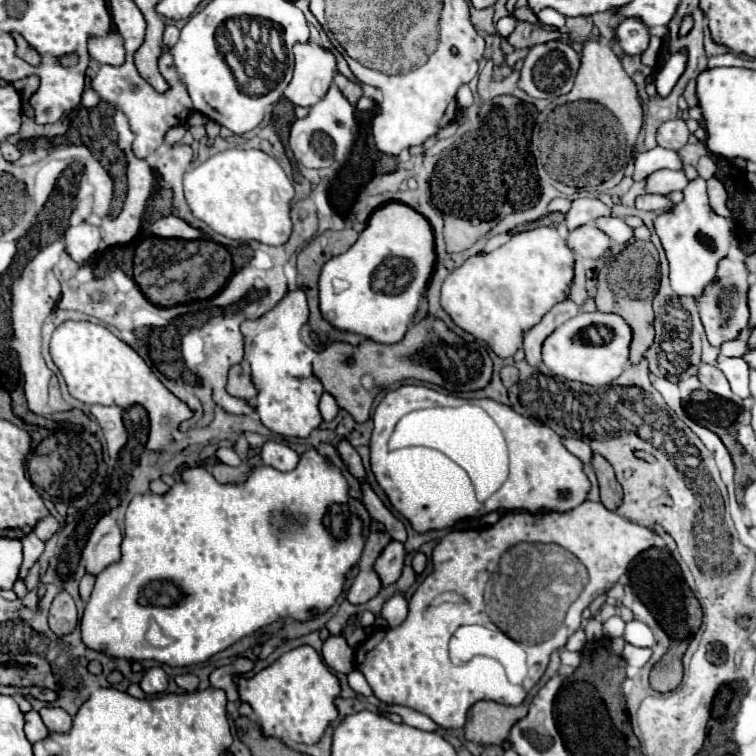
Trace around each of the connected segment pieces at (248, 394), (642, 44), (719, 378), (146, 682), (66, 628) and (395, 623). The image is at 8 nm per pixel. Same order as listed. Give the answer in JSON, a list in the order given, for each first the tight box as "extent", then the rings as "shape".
[{"extent":[226,358,258,400],"shape":[[[246,358],[238,364],[238,366],[232,366],[230,368],[230,374],[228,374],[228,386],[226,390],[236,396],[236,398],[242,398],[242,400],[252,400],[258,390],[252,382],[252,372],[250,372],[250,364],[246,362]]]},{"extent":[616,18,650,54],"shape":[[[624,18],[618,24],[616,34],[618,34],[618,46],[624,54],[642,54],[648,48],[650,30],[638,18]]]},{"extent":[698,364,734,398],"shape":[[[700,364],[698,366],[698,378],[704,384],[704,388],[710,390],[710,392],[714,392],[716,396],[722,396],[722,398],[732,398],[734,396],[732,390],[730,390],[730,384],[726,380],[726,376],[716,366]]]},{"extent":[140,668,168,696],"shape":[[[150,668],[150,670],[144,674],[144,678],[140,680],[140,688],[142,688],[148,696],[164,692],[166,686],[168,686],[168,678],[166,678],[166,674],[164,674],[162,668]]]},{"extent":[50,592,78,636],"shape":[[[60,592],[50,606],[50,630],[56,636],[64,636],[70,634],[76,628],[76,624],[78,624],[76,604],[70,594]]]},{"extent":[380,594,408,628],"shape":[[[402,594],[392,596],[392,598],[384,604],[384,608],[382,608],[382,612],[380,612],[380,616],[386,618],[386,622],[388,622],[390,628],[398,628],[398,626],[404,622],[406,614],[408,614],[408,602],[404,600]]]}]

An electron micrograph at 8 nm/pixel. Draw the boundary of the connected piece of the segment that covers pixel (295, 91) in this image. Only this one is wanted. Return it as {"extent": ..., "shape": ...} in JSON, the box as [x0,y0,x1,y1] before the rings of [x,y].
{"extent":[284,44,336,106],"shape":[[[316,44],[294,46],[294,78],[286,86],[284,96],[296,106],[314,106],[324,98],[336,72],[334,54]]]}

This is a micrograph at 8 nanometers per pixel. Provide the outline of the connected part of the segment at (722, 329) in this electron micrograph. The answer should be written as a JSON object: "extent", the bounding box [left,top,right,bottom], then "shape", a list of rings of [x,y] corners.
{"extent":[698,258,750,348],"shape":[[[722,258],[718,262],[718,270],[714,280],[704,288],[704,292],[698,296],[698,310],[700,310],[700,320],[706,330],[708,342],[716,348],[720,348],[728,340],[736,340],[738,334],[748,326],[750,320],[750,310],[748,310],[748,270],[744,262],[732,260],[732,258]]]}

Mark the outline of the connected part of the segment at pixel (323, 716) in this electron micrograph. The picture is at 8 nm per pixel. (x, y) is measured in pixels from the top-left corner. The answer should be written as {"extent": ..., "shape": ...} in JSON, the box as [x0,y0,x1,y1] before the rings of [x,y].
{"extent":[234,646,340,744],"shape":[[[298,646],[282,654],[268,668],[260,670],[252,678],[234,676],[242,702],[248,702],[258,716],[264,736],[282,740],[288,736],[292,742],[316,744],[324,730],[338,718],[336,698],[340,696],[340,680],[320,660],[320,654],[310,646]]]}

